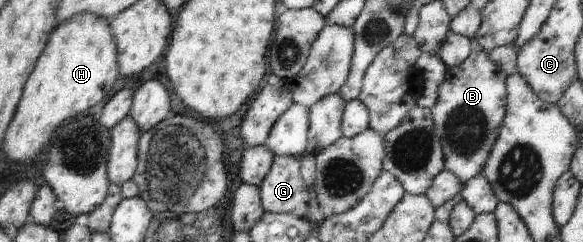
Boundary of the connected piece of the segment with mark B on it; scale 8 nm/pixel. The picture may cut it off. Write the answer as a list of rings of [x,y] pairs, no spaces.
[[[473,50],[461,63],[446,69],[445,80],[439,87],[435,104],[431,107],[435,132],[441,139],[444,170],[453,173],[464,185],[482,173],[491,149],[497,140],[498,128],[506,113],[506,78],[508,76],[481,50]]]

